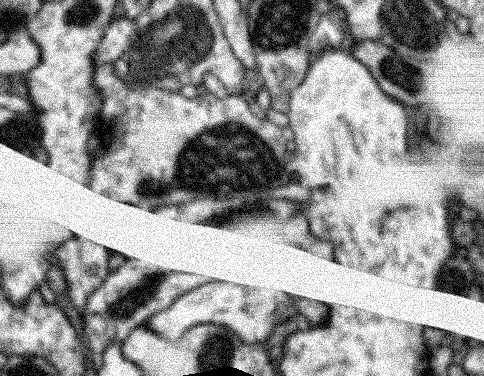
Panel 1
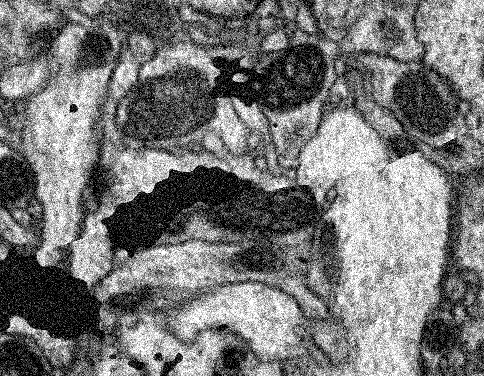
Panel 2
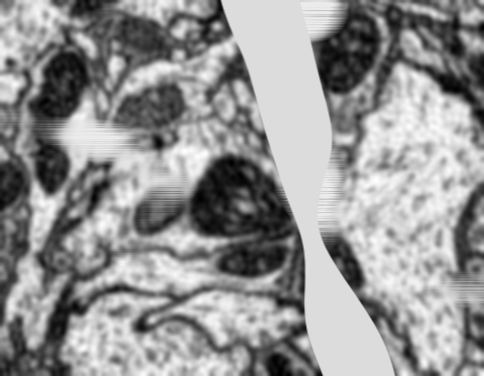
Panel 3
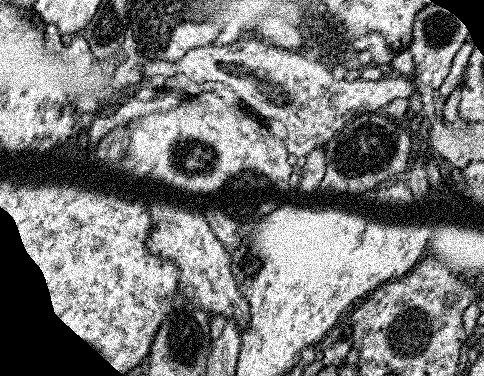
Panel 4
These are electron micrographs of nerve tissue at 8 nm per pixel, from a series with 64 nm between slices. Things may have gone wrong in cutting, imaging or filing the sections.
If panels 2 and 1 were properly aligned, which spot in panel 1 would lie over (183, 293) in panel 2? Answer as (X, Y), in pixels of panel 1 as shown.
(174, 295)

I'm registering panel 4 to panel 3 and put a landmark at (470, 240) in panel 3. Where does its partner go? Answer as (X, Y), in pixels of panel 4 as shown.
(355, 319)

